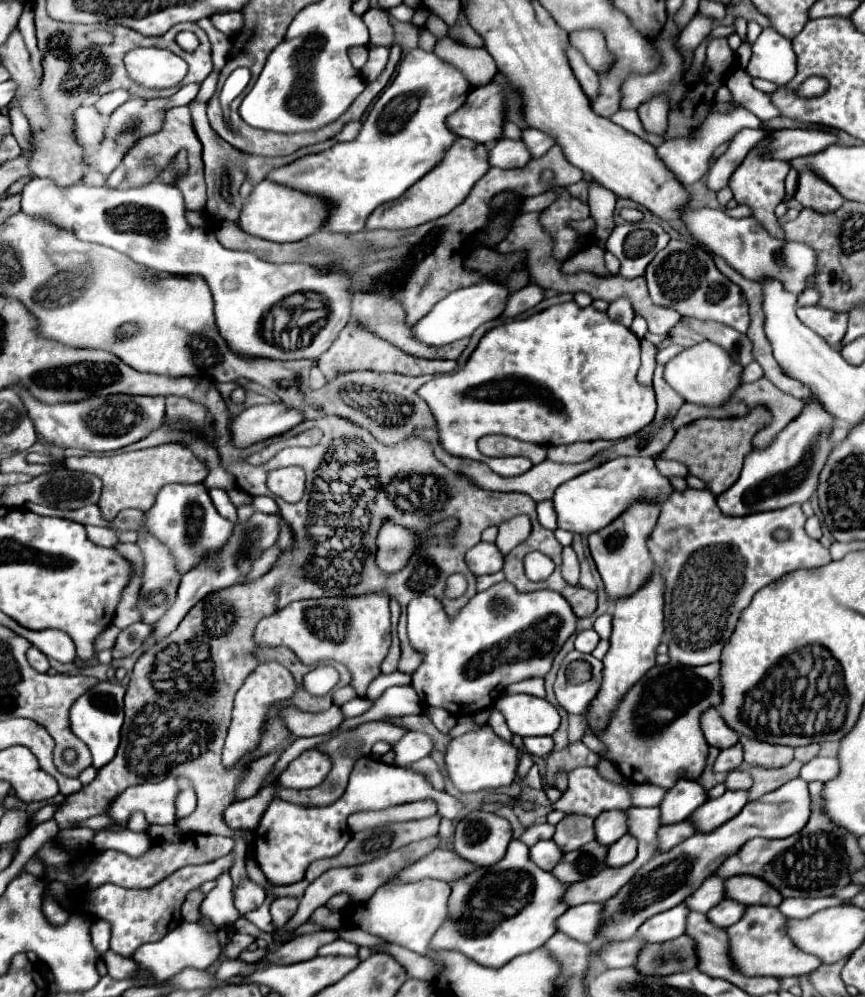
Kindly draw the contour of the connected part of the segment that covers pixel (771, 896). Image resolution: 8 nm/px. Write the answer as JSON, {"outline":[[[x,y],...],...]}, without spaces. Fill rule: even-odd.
{"outline":[[[737,875],[735,879],[725,881],[725,897],[741,903],[741,905],[771,905],[777,907],[783,897],[779,891],[771,889],[769,883],[761,879],[751,879],[751,875]]]}

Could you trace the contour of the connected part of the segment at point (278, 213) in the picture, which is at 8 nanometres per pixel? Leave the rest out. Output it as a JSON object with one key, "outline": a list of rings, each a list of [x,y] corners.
{"outline":[[[261,181],[245,199],[237,225],[247,235],[275,241],[275,243],[291,243],[291,241],[305,239],[307,235],[313,235],[317,229],[321,229],[325,223],[325,217],[327,217],[327,205],[321,199],[315,199],[309,195],[305,197],[295,189],[289,189],[271,181]]]}

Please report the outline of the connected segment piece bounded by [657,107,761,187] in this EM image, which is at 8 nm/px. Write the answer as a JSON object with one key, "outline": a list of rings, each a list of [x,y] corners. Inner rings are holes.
{"outline":[[[737,107],[735,111],[731,111],[729,115],[707,115],[707,119],[703,121],[703,125],[699,129],[695,129],[695,133],[691,133],[689,137],[679,137],[679,139],[669,139],[665,141],[661,147],[657,147],[657,157],[669,167],[669,171],[677,177],[677,181],[685,187],[693,185],[695,181],[699,181],[707,171],[709,171],[709,157],[713,155],[713,151],[733,139],[733,135],[745,127],[751,129],[759,129],[761,127],[761,119],[757,119],[751,111]]]}

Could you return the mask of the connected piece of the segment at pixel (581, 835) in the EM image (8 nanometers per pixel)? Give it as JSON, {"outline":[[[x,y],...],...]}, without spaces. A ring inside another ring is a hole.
{"outline":[[[567,815],[557,823],[553,839],[563,853],[579,849],[581,845],[593,841],[593,819],[585,815]]]}

